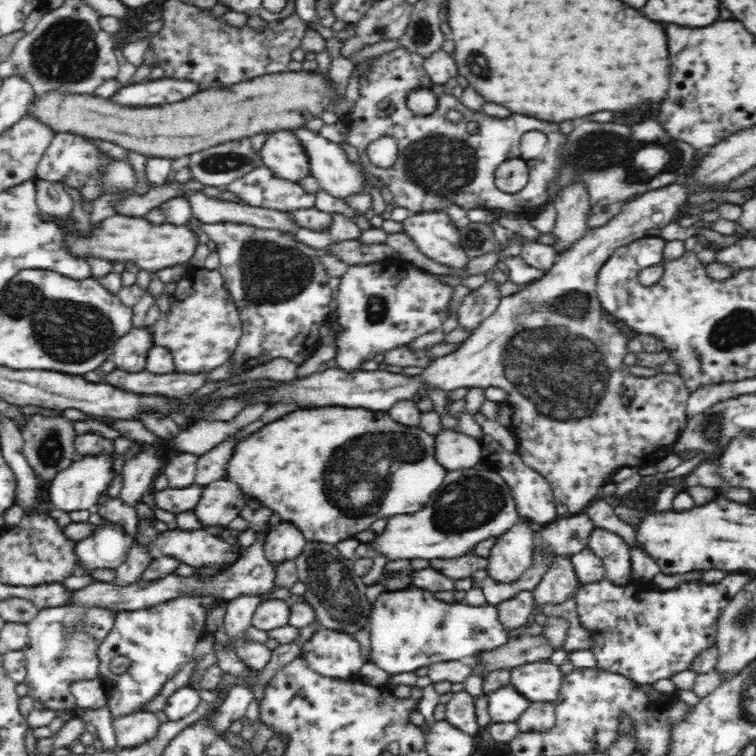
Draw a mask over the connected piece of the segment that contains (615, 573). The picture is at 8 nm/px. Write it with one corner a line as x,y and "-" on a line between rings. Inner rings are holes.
594,525
587,538
587,546
604,561
604,577
615,584
626,584
634,577
631,573
630,550
618,533

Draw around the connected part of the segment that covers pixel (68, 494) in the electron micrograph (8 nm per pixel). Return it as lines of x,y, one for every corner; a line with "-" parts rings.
104,457
74,461
48,484
49,505
66,513
94,507
101,490
110,486
112,465
113,459

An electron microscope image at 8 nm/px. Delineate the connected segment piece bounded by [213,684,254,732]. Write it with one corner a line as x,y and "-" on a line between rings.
234,684
228,696
220,704
213,723
216,729
224,732
233,721
245,716
248,706
254,702
252,687

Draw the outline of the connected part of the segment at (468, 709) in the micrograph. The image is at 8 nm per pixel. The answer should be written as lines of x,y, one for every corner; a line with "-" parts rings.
468,691
453,692
446,702
446,721
452,726
474,735
477,732
474,699

